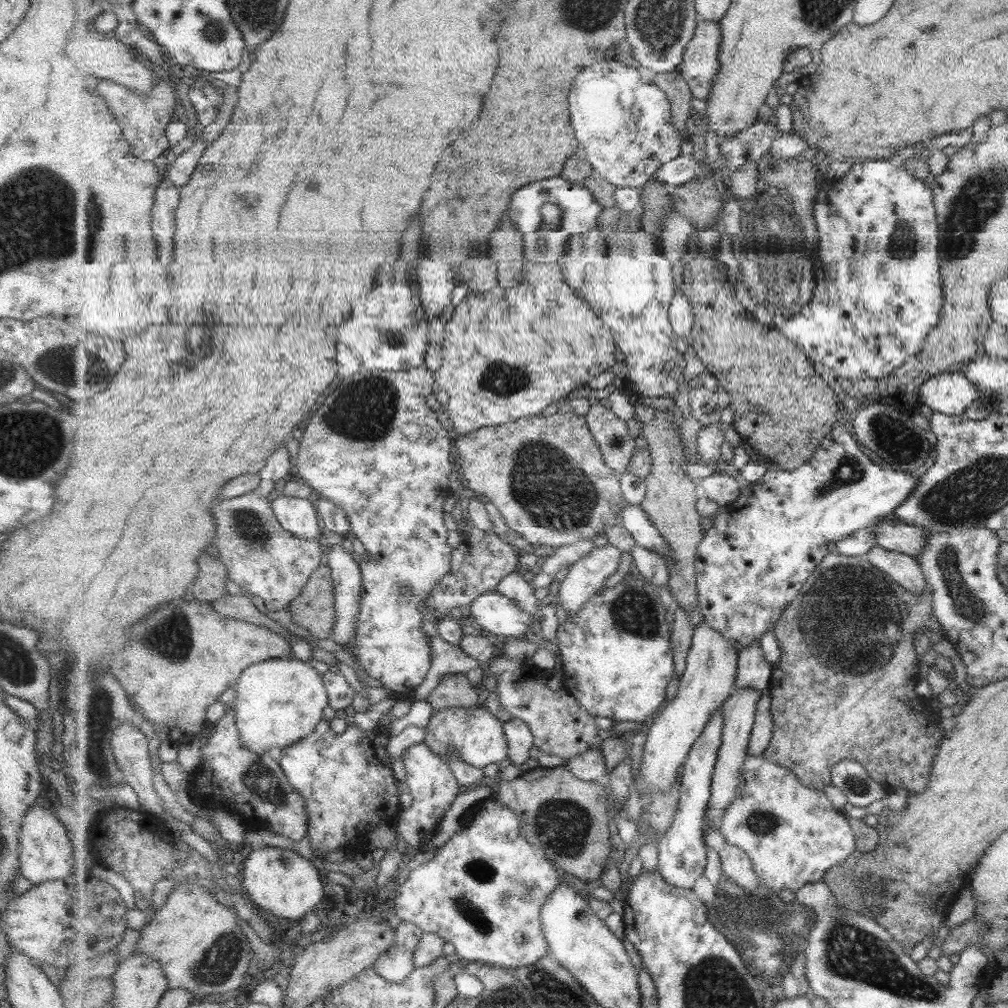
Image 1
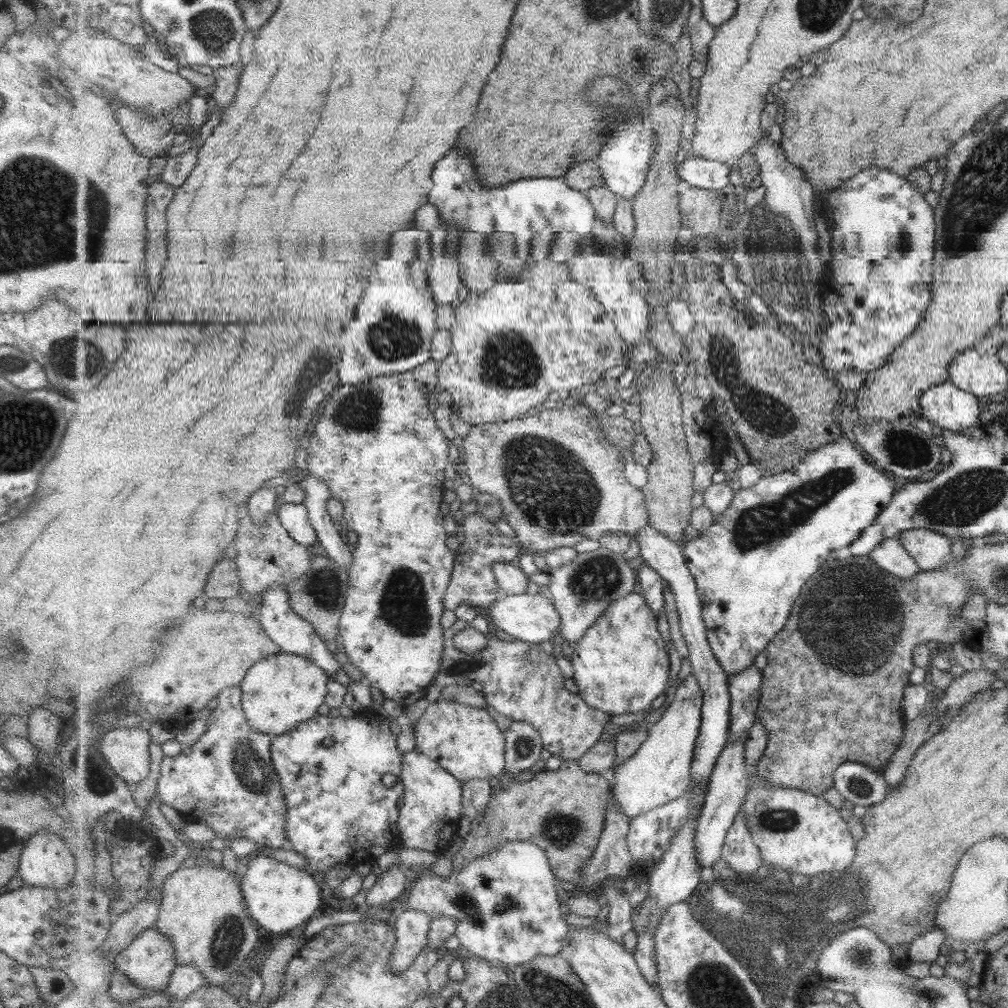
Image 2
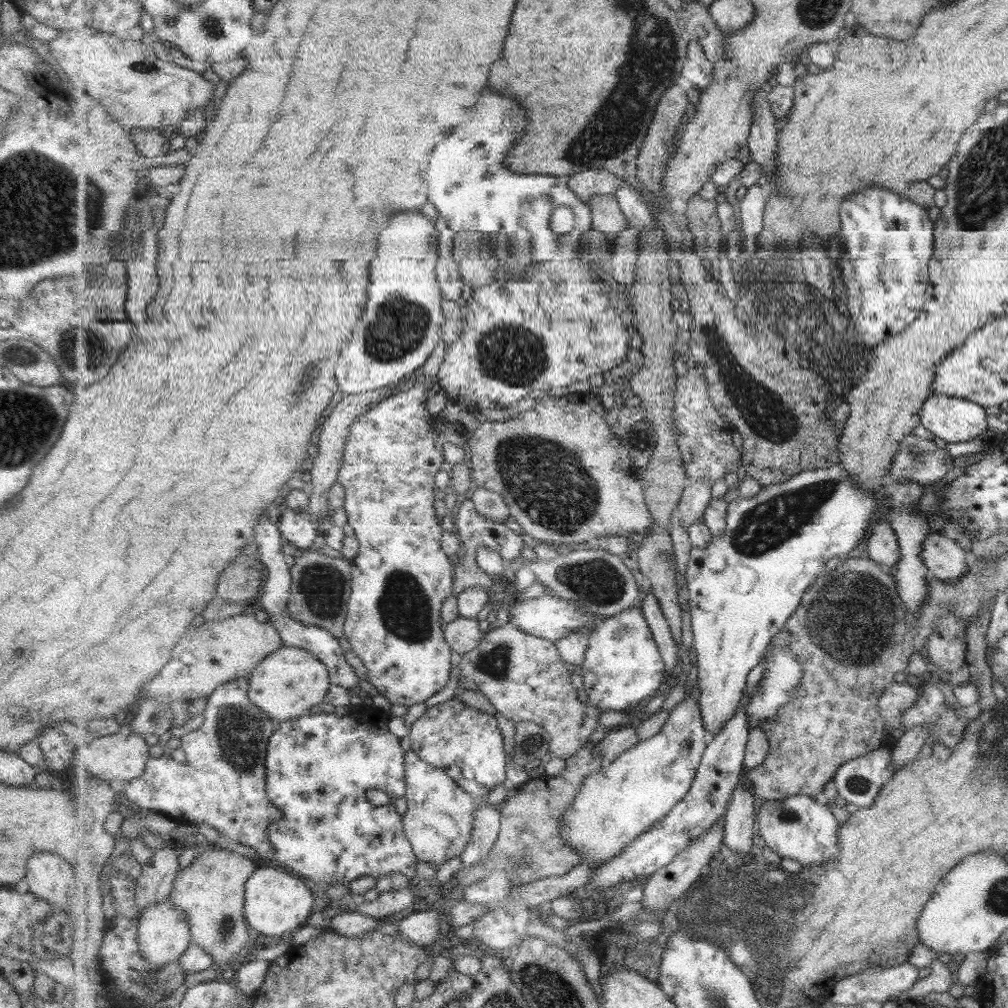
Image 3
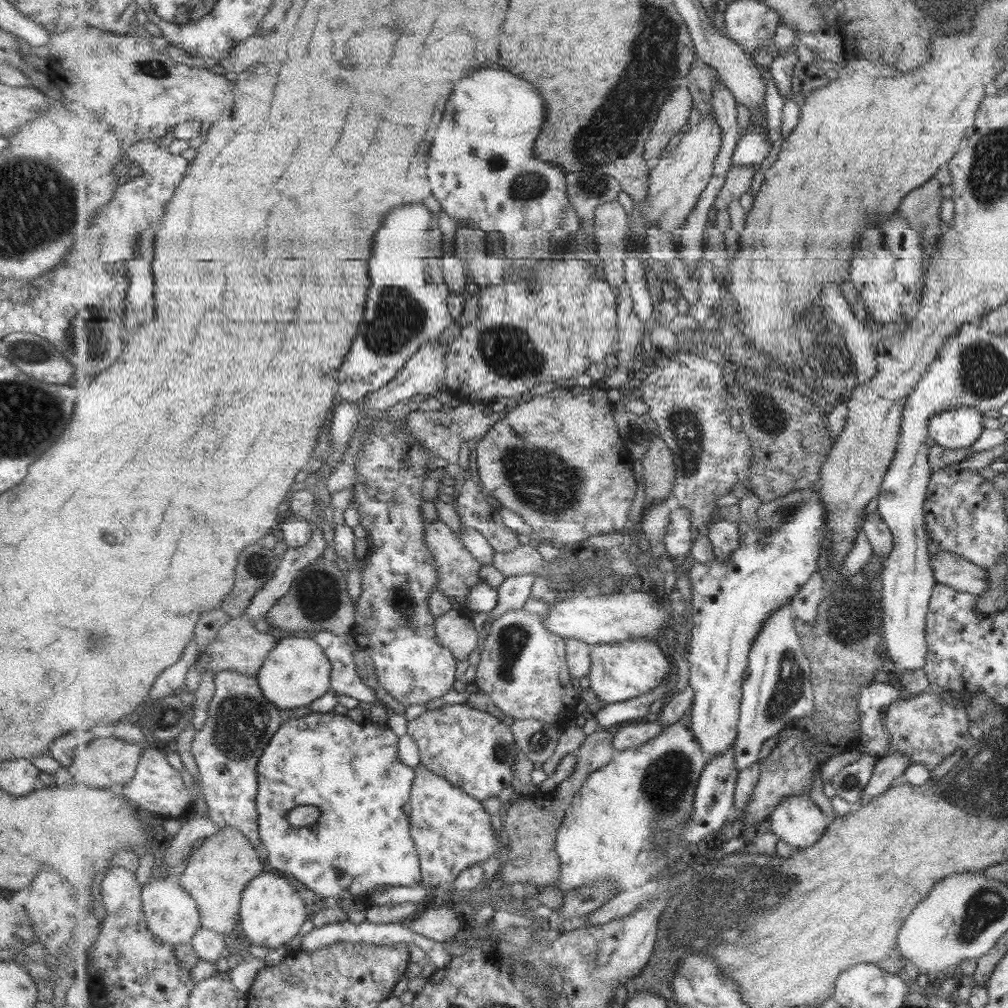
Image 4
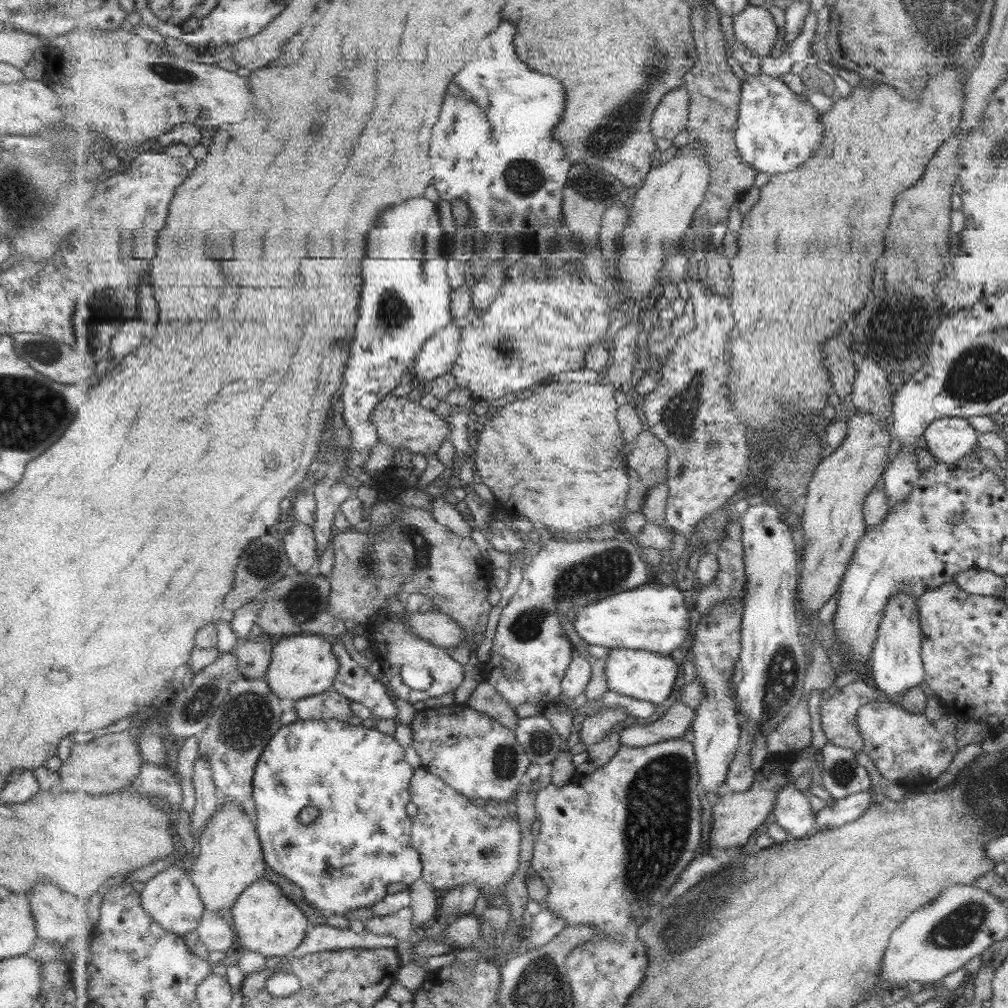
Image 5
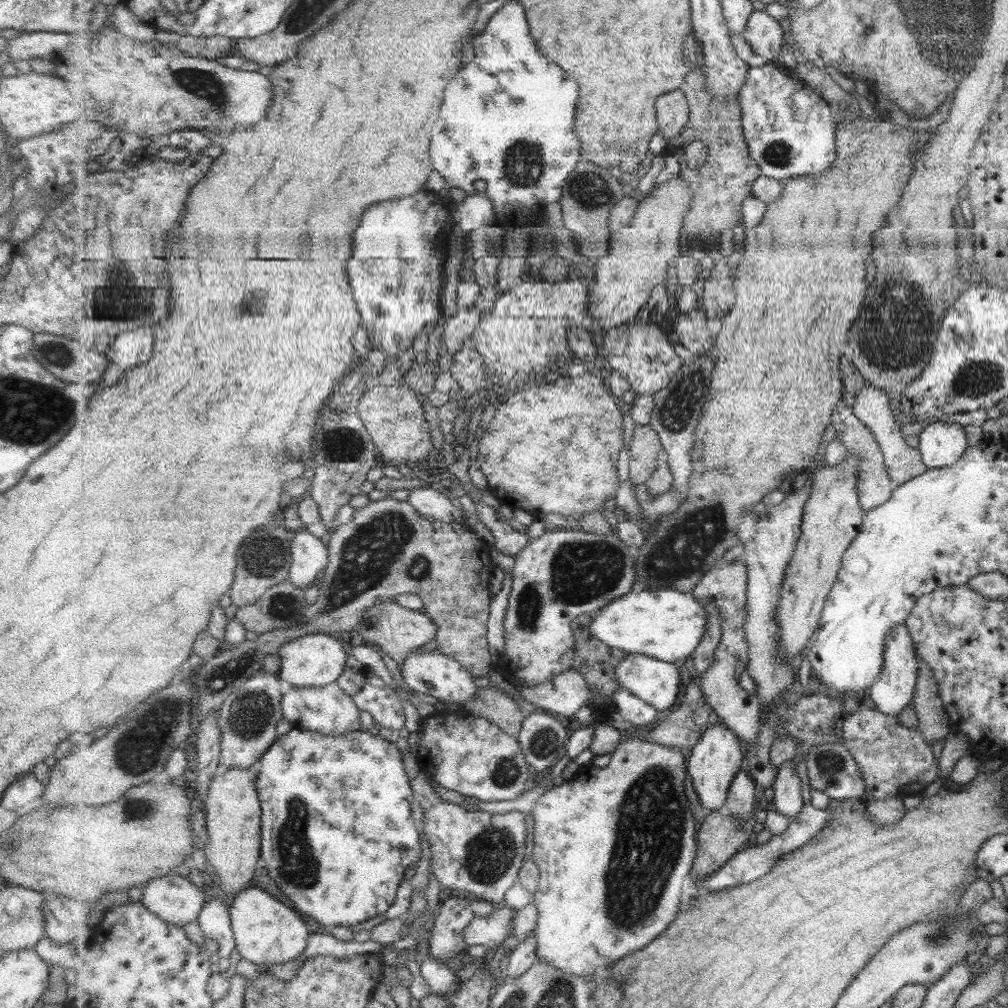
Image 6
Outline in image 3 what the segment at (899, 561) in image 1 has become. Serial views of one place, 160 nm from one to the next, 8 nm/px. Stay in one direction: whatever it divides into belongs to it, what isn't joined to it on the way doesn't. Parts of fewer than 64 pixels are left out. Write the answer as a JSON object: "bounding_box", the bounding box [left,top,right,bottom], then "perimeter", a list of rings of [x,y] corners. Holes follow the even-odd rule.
{"bounding_box":[867,518,899,567],"perimeter":[[[881,518],[871,522],[871,533],[867,538],[867,556],[873,562],[892,567],[899,558],[899,547],[892,528]]]}

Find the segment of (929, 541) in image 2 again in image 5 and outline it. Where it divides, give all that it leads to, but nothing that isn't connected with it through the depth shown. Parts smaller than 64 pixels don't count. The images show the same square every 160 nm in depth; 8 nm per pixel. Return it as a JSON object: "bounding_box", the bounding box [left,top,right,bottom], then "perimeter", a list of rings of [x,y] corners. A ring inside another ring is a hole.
{"bounding_box":[953,568,1004,597],"perimeter":[[[967,568],[954,576],[953,584],[967,594],[1001,597],[1004,591],[1003,579],[988,570]]]}

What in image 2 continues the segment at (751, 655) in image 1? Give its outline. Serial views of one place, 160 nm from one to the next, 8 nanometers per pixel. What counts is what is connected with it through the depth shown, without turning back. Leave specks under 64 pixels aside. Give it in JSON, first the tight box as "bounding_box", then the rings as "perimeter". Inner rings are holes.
{"bounding_box":[728,664,764,740],"perimeter":[[[752,664],[747,670],[728,679],[732,696],[730,740],[738,740],[758,720],[764,671]]]}

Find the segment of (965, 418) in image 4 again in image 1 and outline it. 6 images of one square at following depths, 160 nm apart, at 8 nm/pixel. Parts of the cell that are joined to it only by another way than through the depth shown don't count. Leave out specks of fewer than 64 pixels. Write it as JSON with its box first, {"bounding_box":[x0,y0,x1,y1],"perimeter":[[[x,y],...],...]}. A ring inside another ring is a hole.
{"bounding_box":[921,371,978,416],"perimeter":[[[959,371],[935,374],[921,386],[922,408],[947,416],[963,415],[978,396],[973,384]]]}

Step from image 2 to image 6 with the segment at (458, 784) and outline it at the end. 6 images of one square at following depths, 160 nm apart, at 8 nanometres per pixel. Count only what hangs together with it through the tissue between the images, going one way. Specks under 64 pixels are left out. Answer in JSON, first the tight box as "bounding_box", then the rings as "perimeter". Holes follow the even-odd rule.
{"bounding_box":[411,773,530,905],"perimeter":[[[419,773],[411,782],[414,797],[424,811],[422,831],[431,850],[433,877],[444,892],[468,891],[487,902],[503,905],[507,893],[518,882],[526,861],[526,822],[530,815],[519,811],[505,814],[469,811],[462,805],[447,803],[439,798],[429,780],[431,776],[428,773]]]}

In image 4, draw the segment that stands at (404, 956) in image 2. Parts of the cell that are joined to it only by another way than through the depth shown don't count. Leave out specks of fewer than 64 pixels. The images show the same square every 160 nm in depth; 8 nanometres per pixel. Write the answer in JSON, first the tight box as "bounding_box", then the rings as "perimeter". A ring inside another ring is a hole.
{"bounding_box":[407,906,463,943],"perimeter":[[[446,906],[427,909],[407,924],[416,933],[429,938],[435,937],[442,943],[451,943],[452,934],[463,927],[463,922],[455,916],[455,910]]]}

